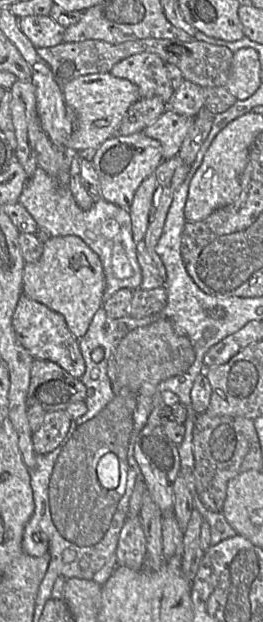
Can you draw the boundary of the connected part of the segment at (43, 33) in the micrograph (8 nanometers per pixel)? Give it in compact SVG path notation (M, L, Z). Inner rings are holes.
M26 16L18 19L20 30L36 48L52 47L63 42L65 27L49 16Z

